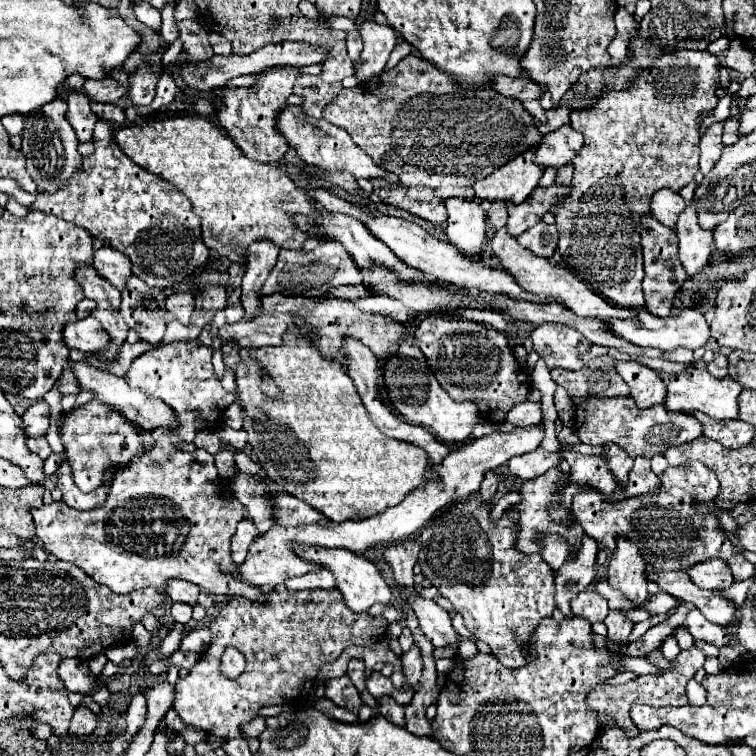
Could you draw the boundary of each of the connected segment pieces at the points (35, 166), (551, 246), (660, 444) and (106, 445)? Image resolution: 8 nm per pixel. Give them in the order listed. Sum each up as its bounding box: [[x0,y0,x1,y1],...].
[[22,98,82,192],[516,222,558,258],[574,396,702,458],[60,400,142,492]]

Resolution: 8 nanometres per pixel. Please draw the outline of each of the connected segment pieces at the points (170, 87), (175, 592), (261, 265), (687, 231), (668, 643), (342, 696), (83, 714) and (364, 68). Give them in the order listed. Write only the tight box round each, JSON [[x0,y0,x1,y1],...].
[[155,72,177,108],[166,580,200,604],[242,240,278,312],[676,204,714,276],[662,638,680,662],[324,676,362,713],[70,704,98,736],[354,20,398,82]]

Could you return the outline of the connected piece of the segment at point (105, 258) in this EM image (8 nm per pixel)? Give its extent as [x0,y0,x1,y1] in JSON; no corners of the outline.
[94,246,132,290]

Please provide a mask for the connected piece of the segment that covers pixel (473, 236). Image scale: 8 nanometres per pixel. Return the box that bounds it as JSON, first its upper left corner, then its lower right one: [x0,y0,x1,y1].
[444,198,486,256]

